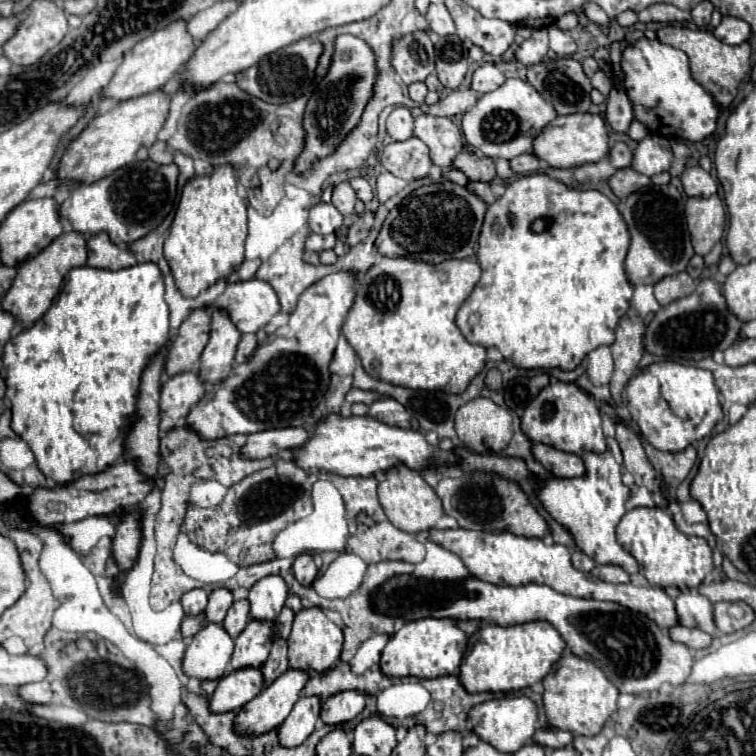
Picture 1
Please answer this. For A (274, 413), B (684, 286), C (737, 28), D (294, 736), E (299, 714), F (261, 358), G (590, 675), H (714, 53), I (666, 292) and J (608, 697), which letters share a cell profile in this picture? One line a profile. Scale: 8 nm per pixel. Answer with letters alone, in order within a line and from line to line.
A F
B I
C
D E
G J
H

